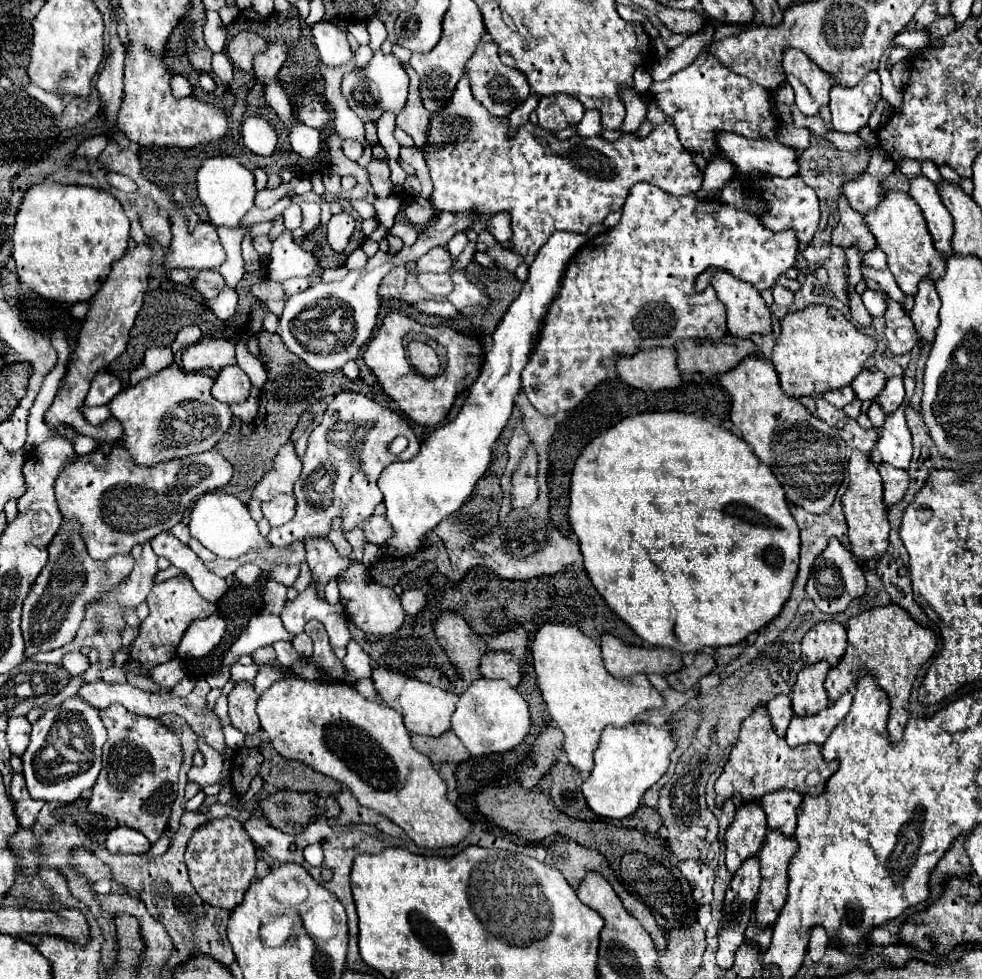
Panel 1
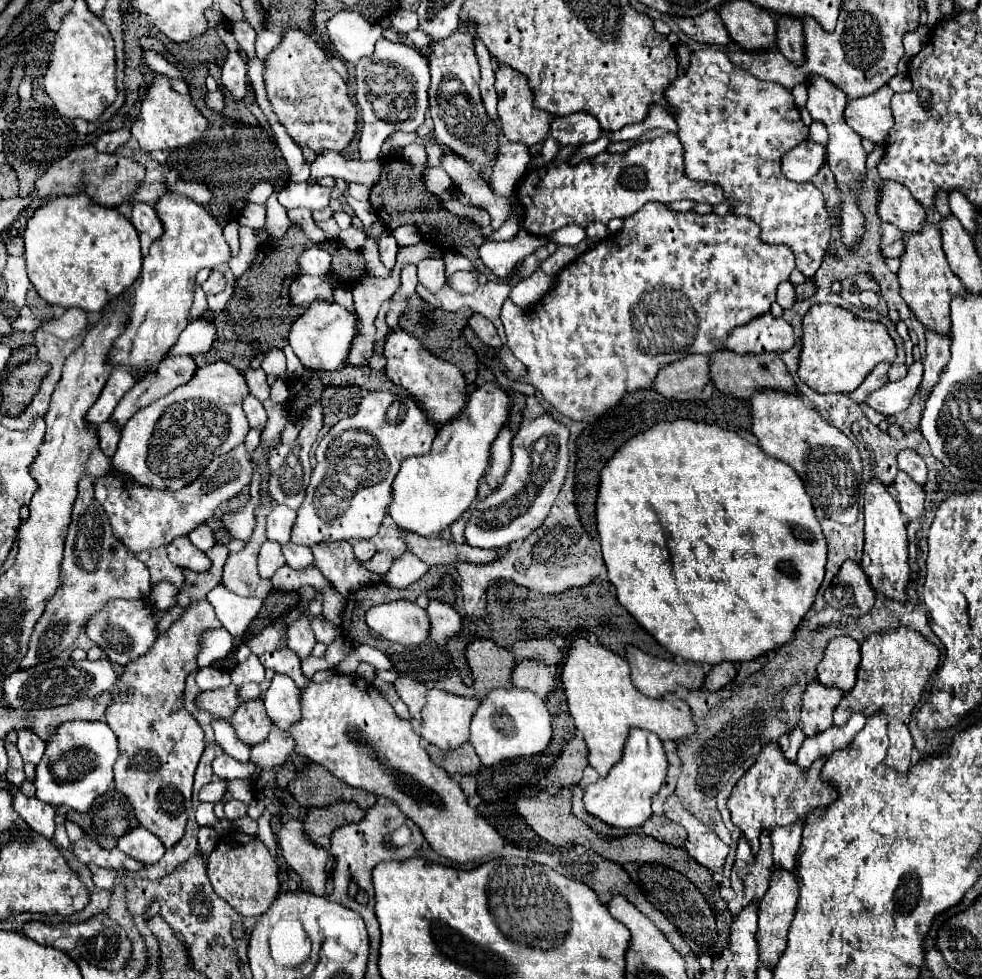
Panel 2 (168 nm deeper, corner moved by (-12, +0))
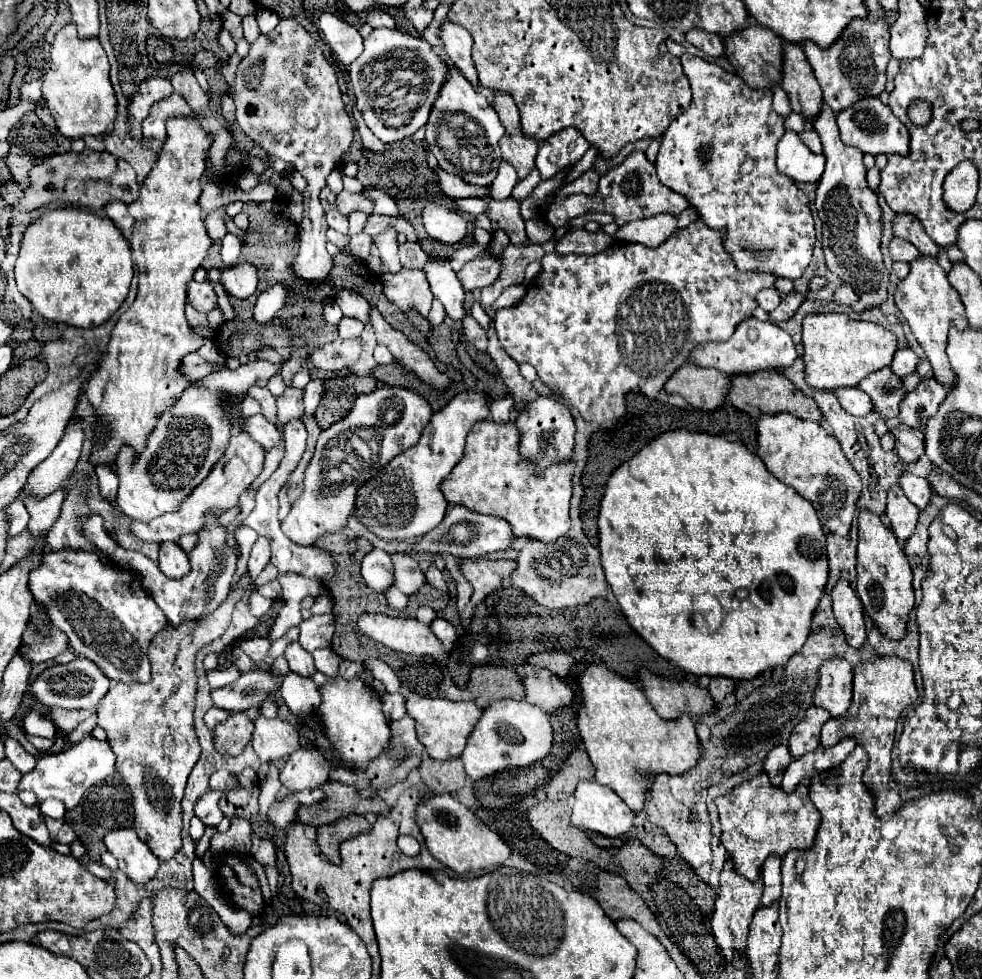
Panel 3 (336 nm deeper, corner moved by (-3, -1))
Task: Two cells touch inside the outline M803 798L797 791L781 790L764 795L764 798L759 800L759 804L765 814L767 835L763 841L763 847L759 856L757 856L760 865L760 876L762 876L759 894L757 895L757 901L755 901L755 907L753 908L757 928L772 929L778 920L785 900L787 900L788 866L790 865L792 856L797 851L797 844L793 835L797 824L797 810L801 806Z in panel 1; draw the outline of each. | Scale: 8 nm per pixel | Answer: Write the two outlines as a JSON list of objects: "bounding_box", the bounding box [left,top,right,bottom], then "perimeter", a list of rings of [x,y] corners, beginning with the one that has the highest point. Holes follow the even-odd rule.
[{"bounding_box":[759,790,803,837],"perimeter":[[[792,790],[774,791],[764,795],[759,804],[765,814],[767,832],[776,831],[785,837],[792,837],[796,830],[797,810],[803,798]]]},{"bounding_box":[753,831,797,929],"perimeter":[[[769,831],[763,841],[763,847],[757,856],[760,865],[760,881],[759,894],[753,912],[755,915],[755,924],[757,928],[772,929],[778,920],[780,910],[785,904],[788,897],[788,866],[794,853],[797,851],[797,844],[794,837],[785,837],[780,832]]]}]

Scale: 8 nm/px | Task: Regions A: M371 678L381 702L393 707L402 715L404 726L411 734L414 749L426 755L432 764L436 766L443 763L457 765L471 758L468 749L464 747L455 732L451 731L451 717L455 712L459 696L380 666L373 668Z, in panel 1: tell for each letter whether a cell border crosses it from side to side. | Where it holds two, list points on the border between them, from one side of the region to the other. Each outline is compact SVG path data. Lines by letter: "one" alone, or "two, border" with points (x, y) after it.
A: two, border (450, 731), (447, 730), (438, 736), (411, 734)

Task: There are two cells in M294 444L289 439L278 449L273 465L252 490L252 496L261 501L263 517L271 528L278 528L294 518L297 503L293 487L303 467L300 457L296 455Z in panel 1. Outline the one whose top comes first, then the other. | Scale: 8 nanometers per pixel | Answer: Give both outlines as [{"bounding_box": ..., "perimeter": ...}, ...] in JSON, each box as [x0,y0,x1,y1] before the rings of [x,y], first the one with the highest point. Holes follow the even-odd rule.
[{"bounding_box":[252,440,303,502],"perimeter":[[[288,440],[274,455],[273,465],[266,471],[256,487],[252,496],[261,502],[267,502],[278,494],[293,494],[293,487],[300,477],[303,463],[296,455],[295,443]]]},{"bounding_box":[261,494,296,528],"perimeter":[[[278,494],[272,500],[261,502],[261,511],[271,528],[278,528],[294,518],[296,499],[294,494]]]}]

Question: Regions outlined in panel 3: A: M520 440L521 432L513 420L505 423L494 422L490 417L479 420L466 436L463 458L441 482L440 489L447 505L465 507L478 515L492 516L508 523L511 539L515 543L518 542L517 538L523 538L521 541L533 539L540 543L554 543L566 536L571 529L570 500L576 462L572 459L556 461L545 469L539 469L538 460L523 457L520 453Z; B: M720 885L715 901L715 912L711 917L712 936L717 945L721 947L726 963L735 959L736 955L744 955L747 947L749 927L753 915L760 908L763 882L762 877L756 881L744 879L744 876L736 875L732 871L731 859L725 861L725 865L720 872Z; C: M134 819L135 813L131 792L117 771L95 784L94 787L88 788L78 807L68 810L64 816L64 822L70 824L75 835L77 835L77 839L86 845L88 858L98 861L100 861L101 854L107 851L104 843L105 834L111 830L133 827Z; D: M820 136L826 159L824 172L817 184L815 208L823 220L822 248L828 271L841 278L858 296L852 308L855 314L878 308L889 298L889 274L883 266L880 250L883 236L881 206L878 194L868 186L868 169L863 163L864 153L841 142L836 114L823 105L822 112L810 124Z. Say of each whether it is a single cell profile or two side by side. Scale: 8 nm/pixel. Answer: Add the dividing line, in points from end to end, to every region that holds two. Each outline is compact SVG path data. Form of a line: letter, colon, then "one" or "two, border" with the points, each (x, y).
A: one
B: one
C: one
D: one

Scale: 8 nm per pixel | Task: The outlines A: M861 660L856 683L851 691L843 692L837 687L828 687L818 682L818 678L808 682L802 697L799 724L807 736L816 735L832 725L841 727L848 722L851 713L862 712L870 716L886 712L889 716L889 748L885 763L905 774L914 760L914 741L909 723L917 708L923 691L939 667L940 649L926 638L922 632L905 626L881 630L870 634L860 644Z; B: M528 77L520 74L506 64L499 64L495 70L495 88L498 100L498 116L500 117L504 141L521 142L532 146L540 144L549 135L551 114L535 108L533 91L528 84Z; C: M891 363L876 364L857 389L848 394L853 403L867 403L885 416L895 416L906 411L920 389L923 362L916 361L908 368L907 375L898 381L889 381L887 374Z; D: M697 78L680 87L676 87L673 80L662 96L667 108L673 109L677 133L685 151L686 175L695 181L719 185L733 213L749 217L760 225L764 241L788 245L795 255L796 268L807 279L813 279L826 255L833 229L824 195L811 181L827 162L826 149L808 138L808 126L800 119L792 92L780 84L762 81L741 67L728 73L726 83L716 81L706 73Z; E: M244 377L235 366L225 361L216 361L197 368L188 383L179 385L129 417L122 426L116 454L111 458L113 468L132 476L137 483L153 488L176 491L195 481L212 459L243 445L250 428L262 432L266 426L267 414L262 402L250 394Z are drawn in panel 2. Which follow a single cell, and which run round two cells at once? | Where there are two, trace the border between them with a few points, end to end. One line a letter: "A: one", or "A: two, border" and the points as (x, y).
A: two, border (843, 692), (833, 709), (833, 723)
B: one
C: two, border (889, 381), (877, 388), (865, 402)
D: two, border (807, 138), (787, 149), (781, 155), (780, 170), (790, 180), (810, 181)
E: two, border (249, 394), (247, 393), (241, 400), (241, 407), (251, 427)

